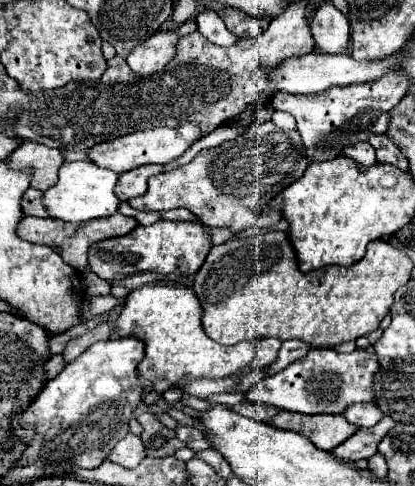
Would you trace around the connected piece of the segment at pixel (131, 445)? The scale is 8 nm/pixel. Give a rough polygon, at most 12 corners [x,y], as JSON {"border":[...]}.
{"border":[[127,434],[109,452],[109,460],[135,468],[145,458],[139,436]]}

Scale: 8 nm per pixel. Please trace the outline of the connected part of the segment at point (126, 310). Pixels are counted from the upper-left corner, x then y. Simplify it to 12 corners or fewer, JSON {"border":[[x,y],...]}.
{"border":[[193,288],[133,290],[117,332],[139,336],[139,374],[169,382],[241,372],[259,340],[223,346]]}

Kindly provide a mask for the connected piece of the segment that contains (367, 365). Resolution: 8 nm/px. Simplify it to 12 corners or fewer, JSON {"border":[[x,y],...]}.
{"border":[[317,348],[247,398],[301,414],[371,402],[377,356]]}

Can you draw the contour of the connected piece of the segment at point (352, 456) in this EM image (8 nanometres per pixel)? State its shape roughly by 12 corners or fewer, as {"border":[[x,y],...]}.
{"border":[[383,416],[373,428],[359,428],[333,454],[345,462],[371,458],[393,426]]}

